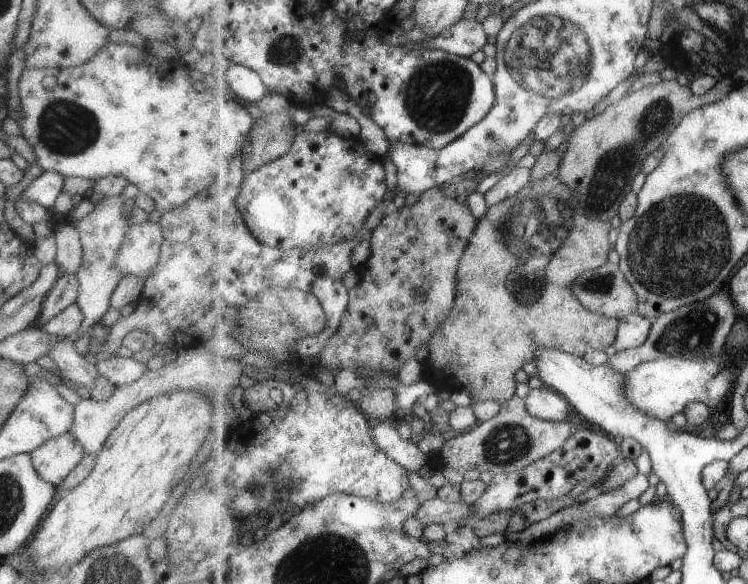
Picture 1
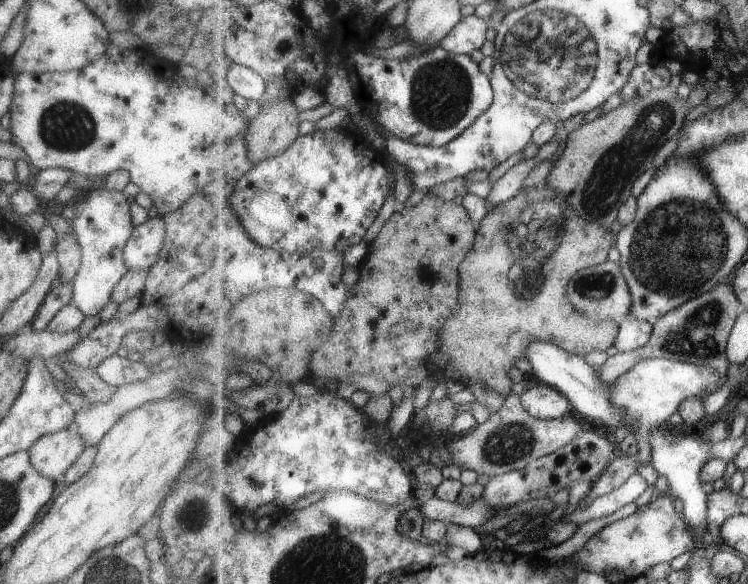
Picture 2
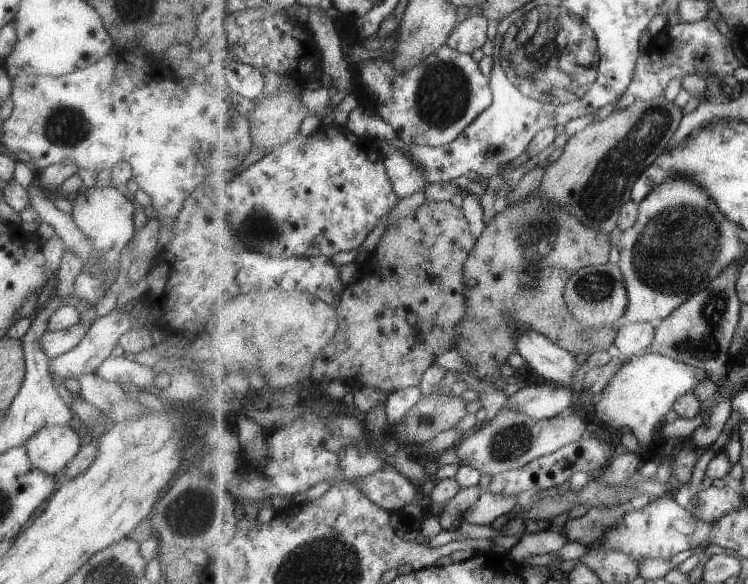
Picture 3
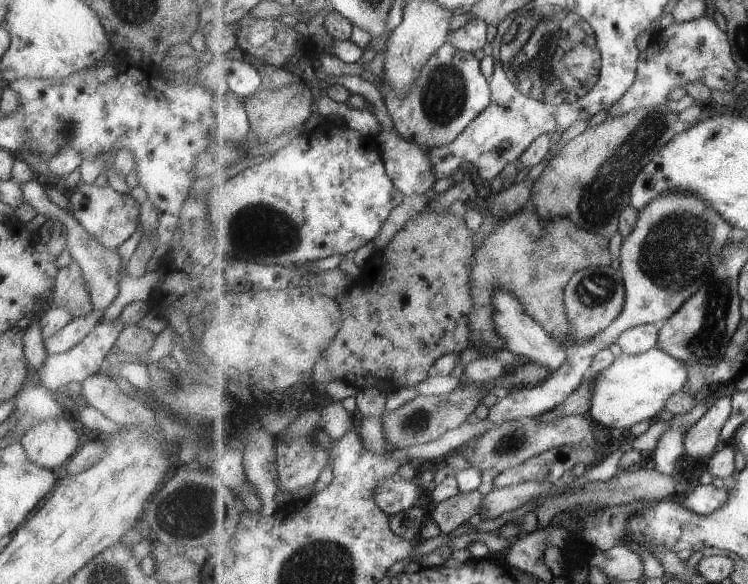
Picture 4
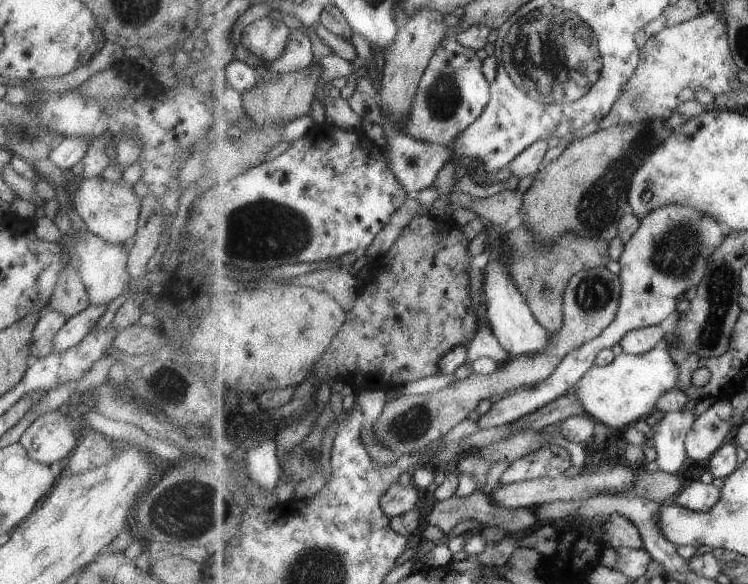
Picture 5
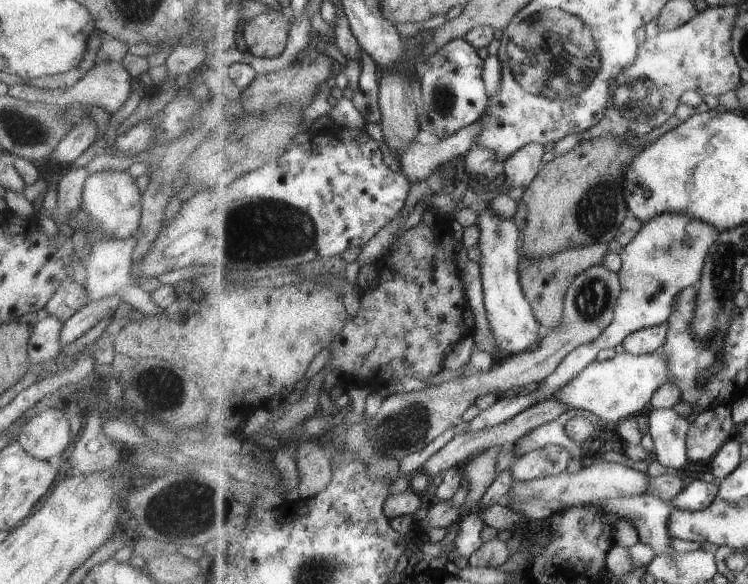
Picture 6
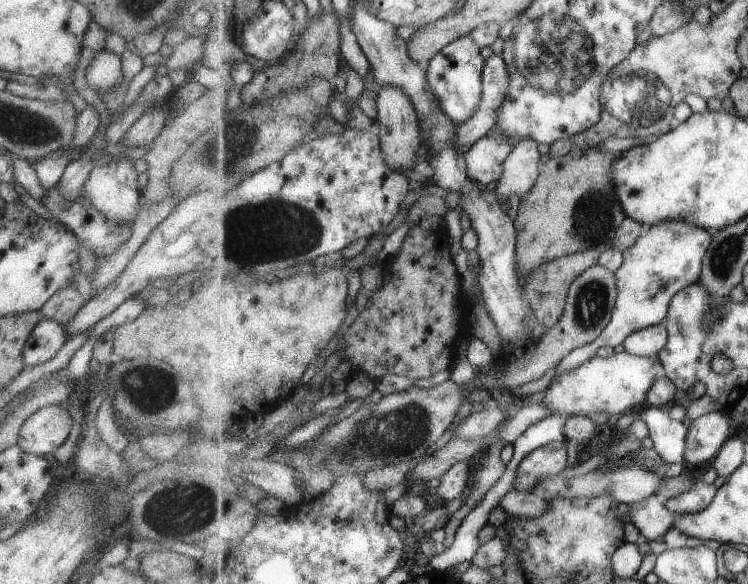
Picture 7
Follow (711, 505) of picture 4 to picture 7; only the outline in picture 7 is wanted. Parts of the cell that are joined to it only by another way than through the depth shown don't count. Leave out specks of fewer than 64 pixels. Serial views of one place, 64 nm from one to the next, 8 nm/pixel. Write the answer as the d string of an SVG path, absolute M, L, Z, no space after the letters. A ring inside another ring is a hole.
M696 482L694 487L686 493L667 500L667 508L677 516L687 513L698 513L705 510L714 501L718 488L715 484Z

